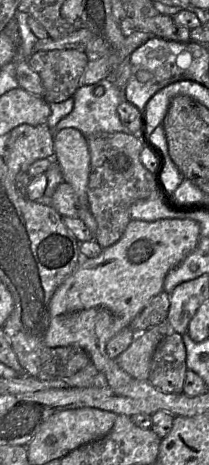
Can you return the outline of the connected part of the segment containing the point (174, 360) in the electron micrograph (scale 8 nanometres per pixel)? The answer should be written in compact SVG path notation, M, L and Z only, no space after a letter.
M170 332L153 353L147 381L163 392L182 393L186 371L186 349L182 335Z

